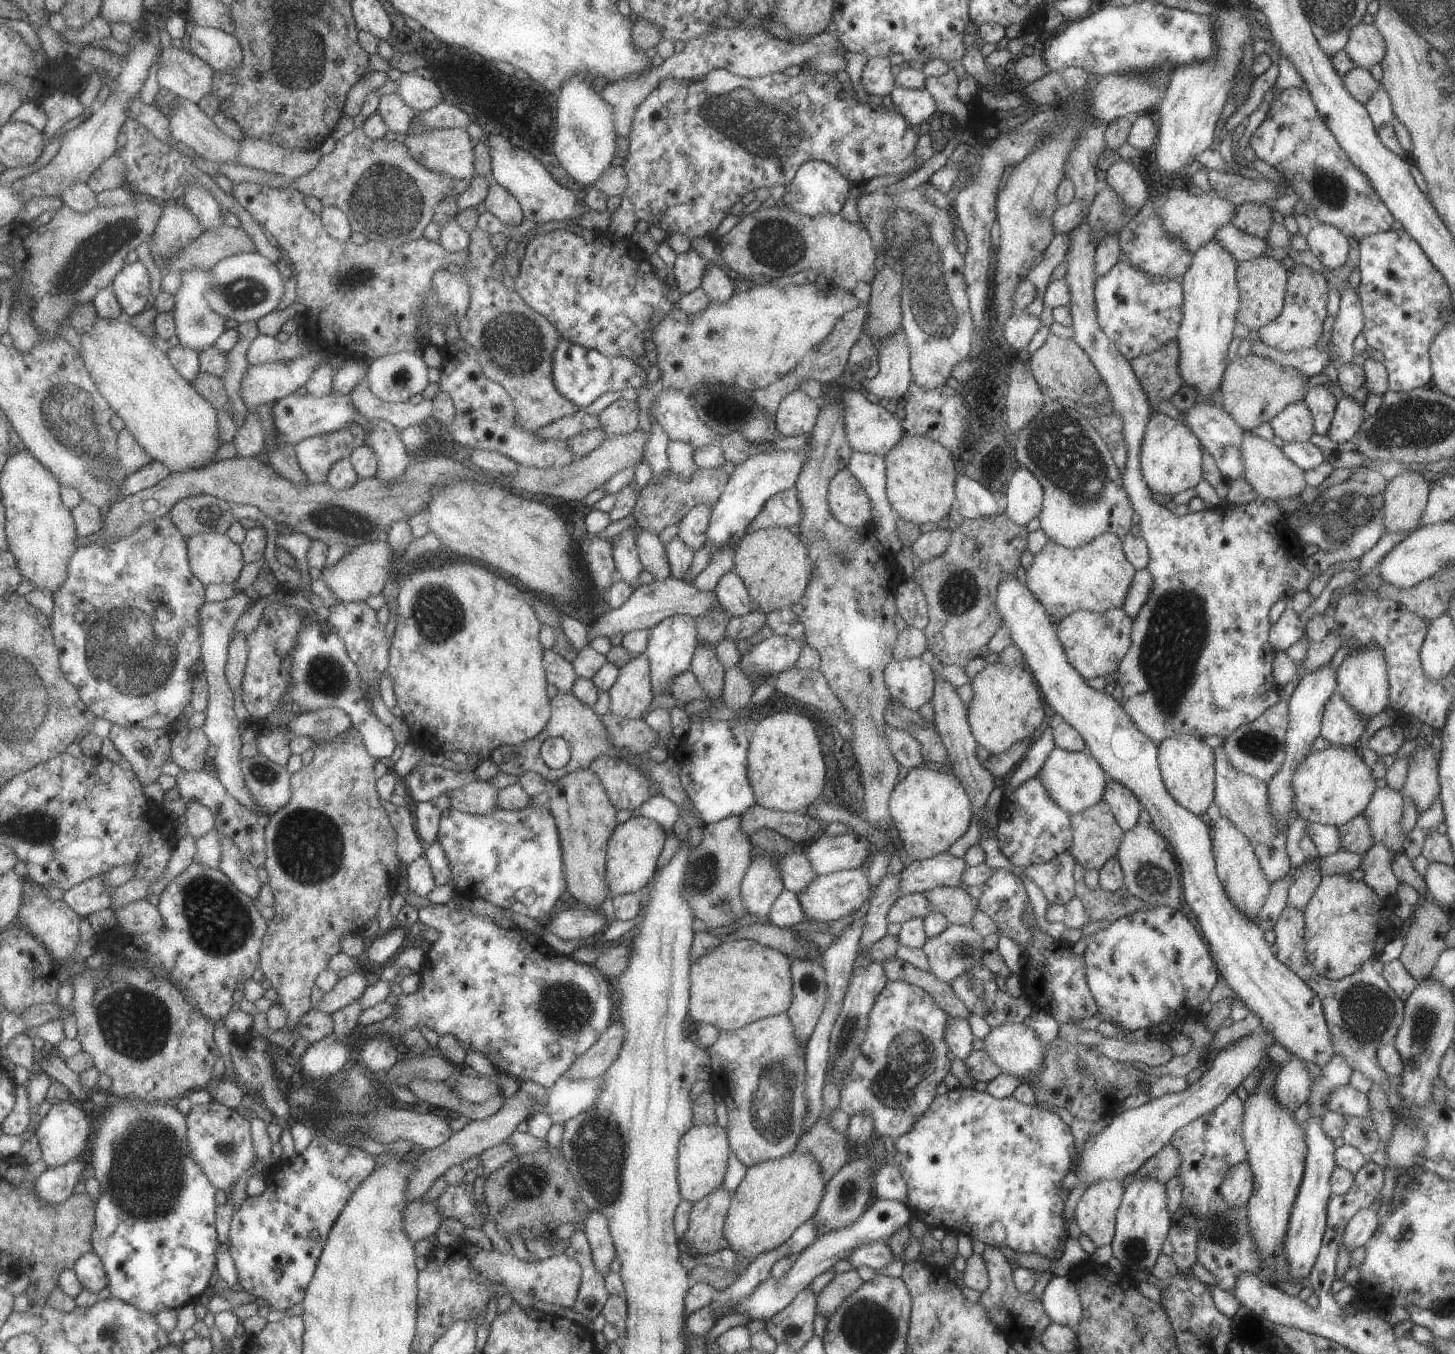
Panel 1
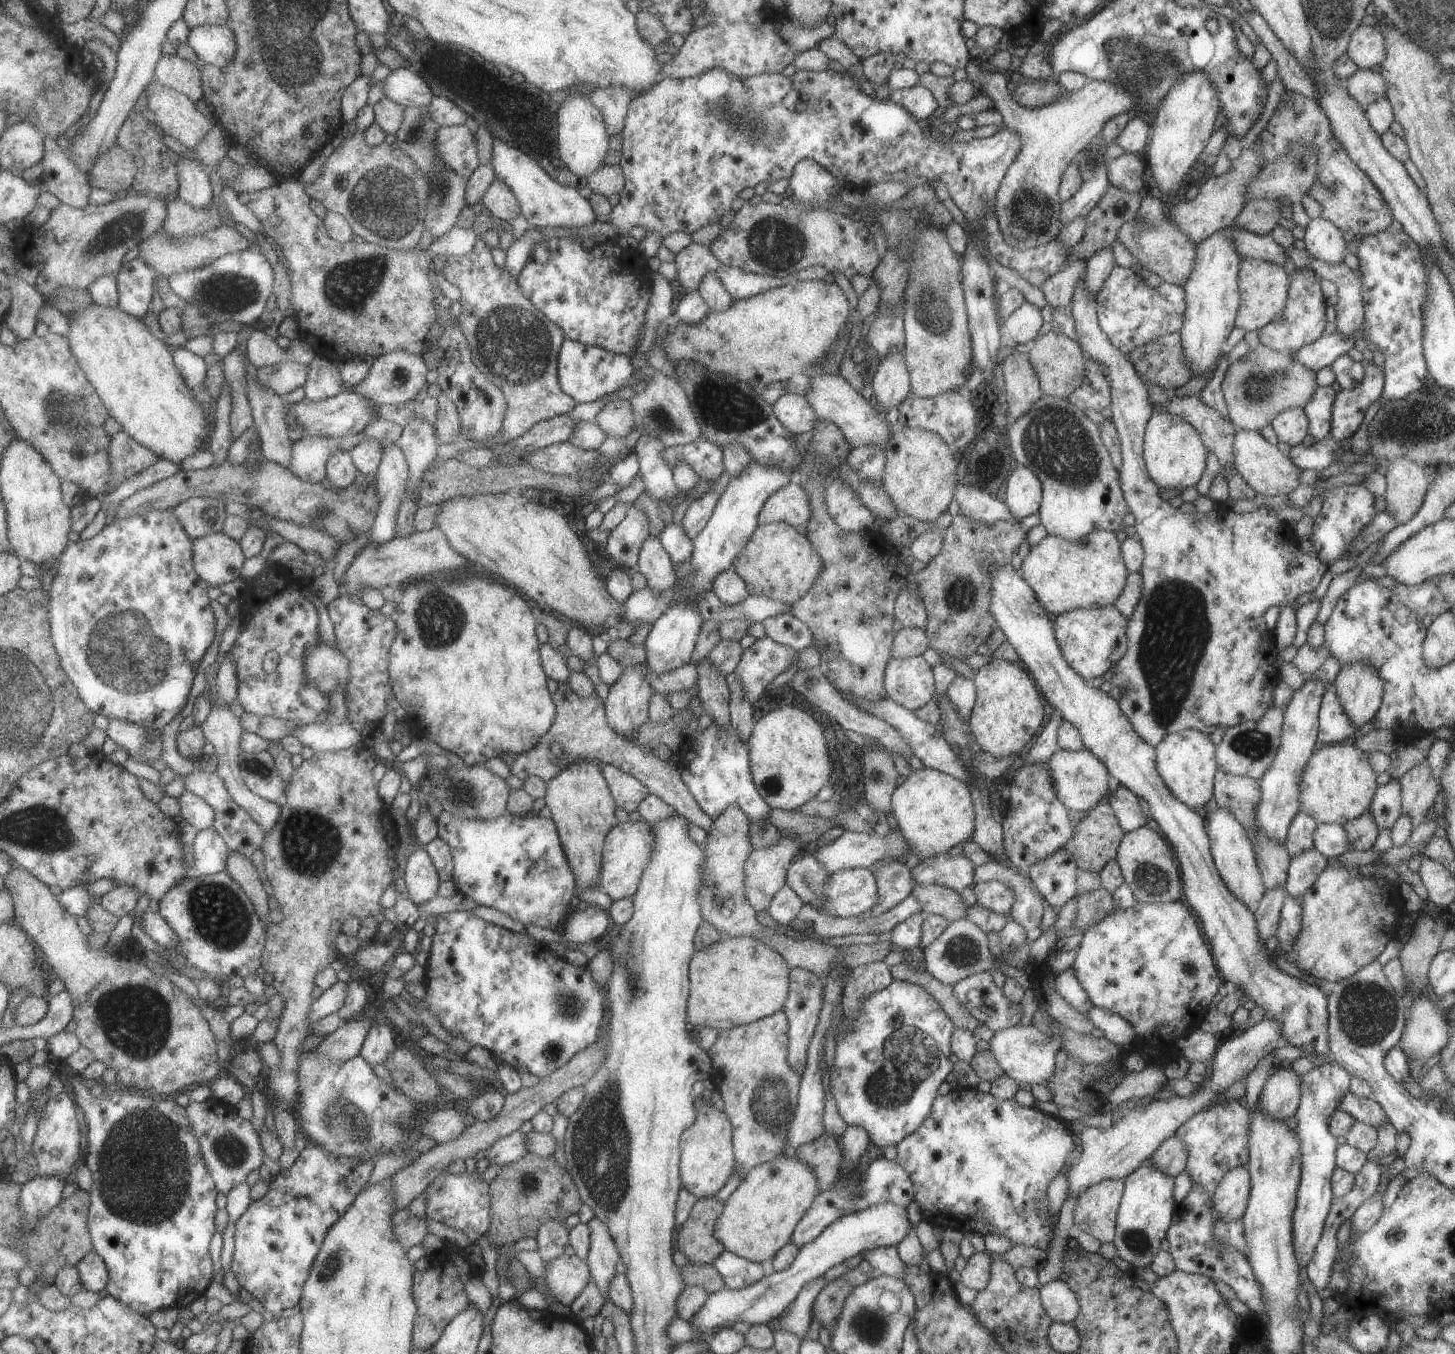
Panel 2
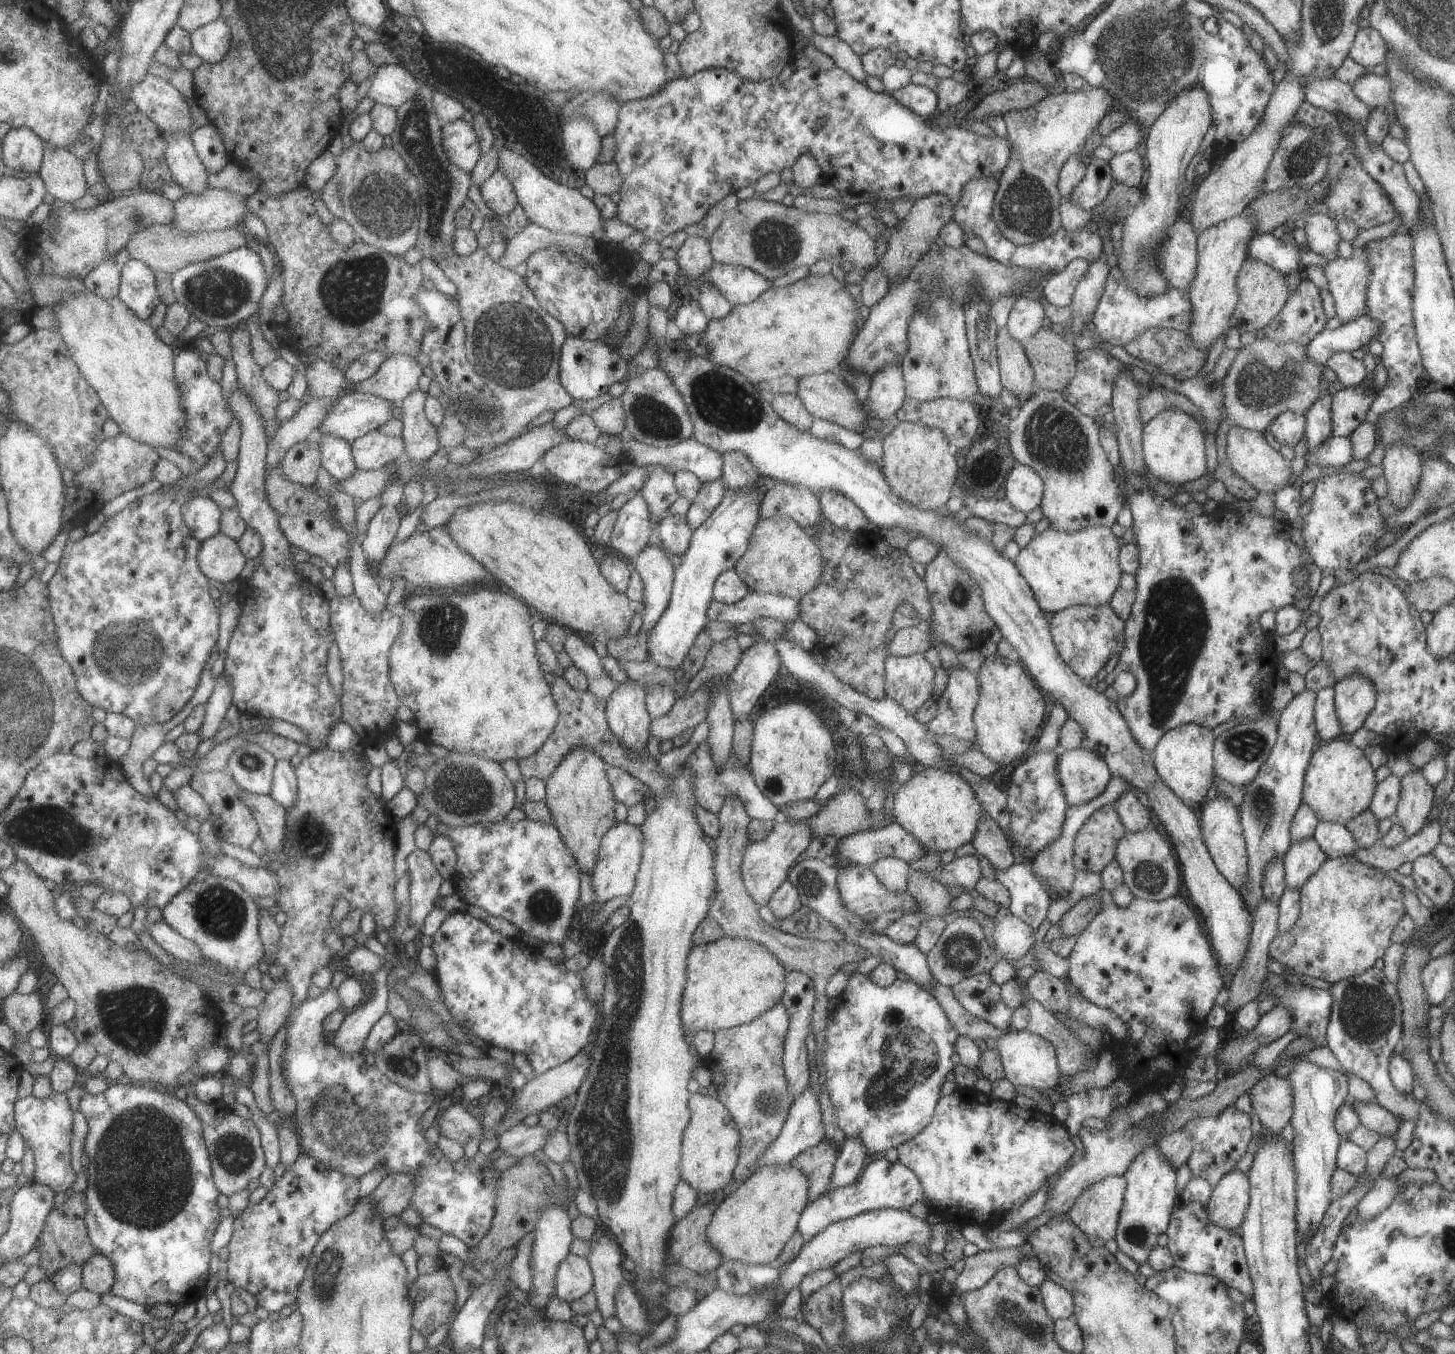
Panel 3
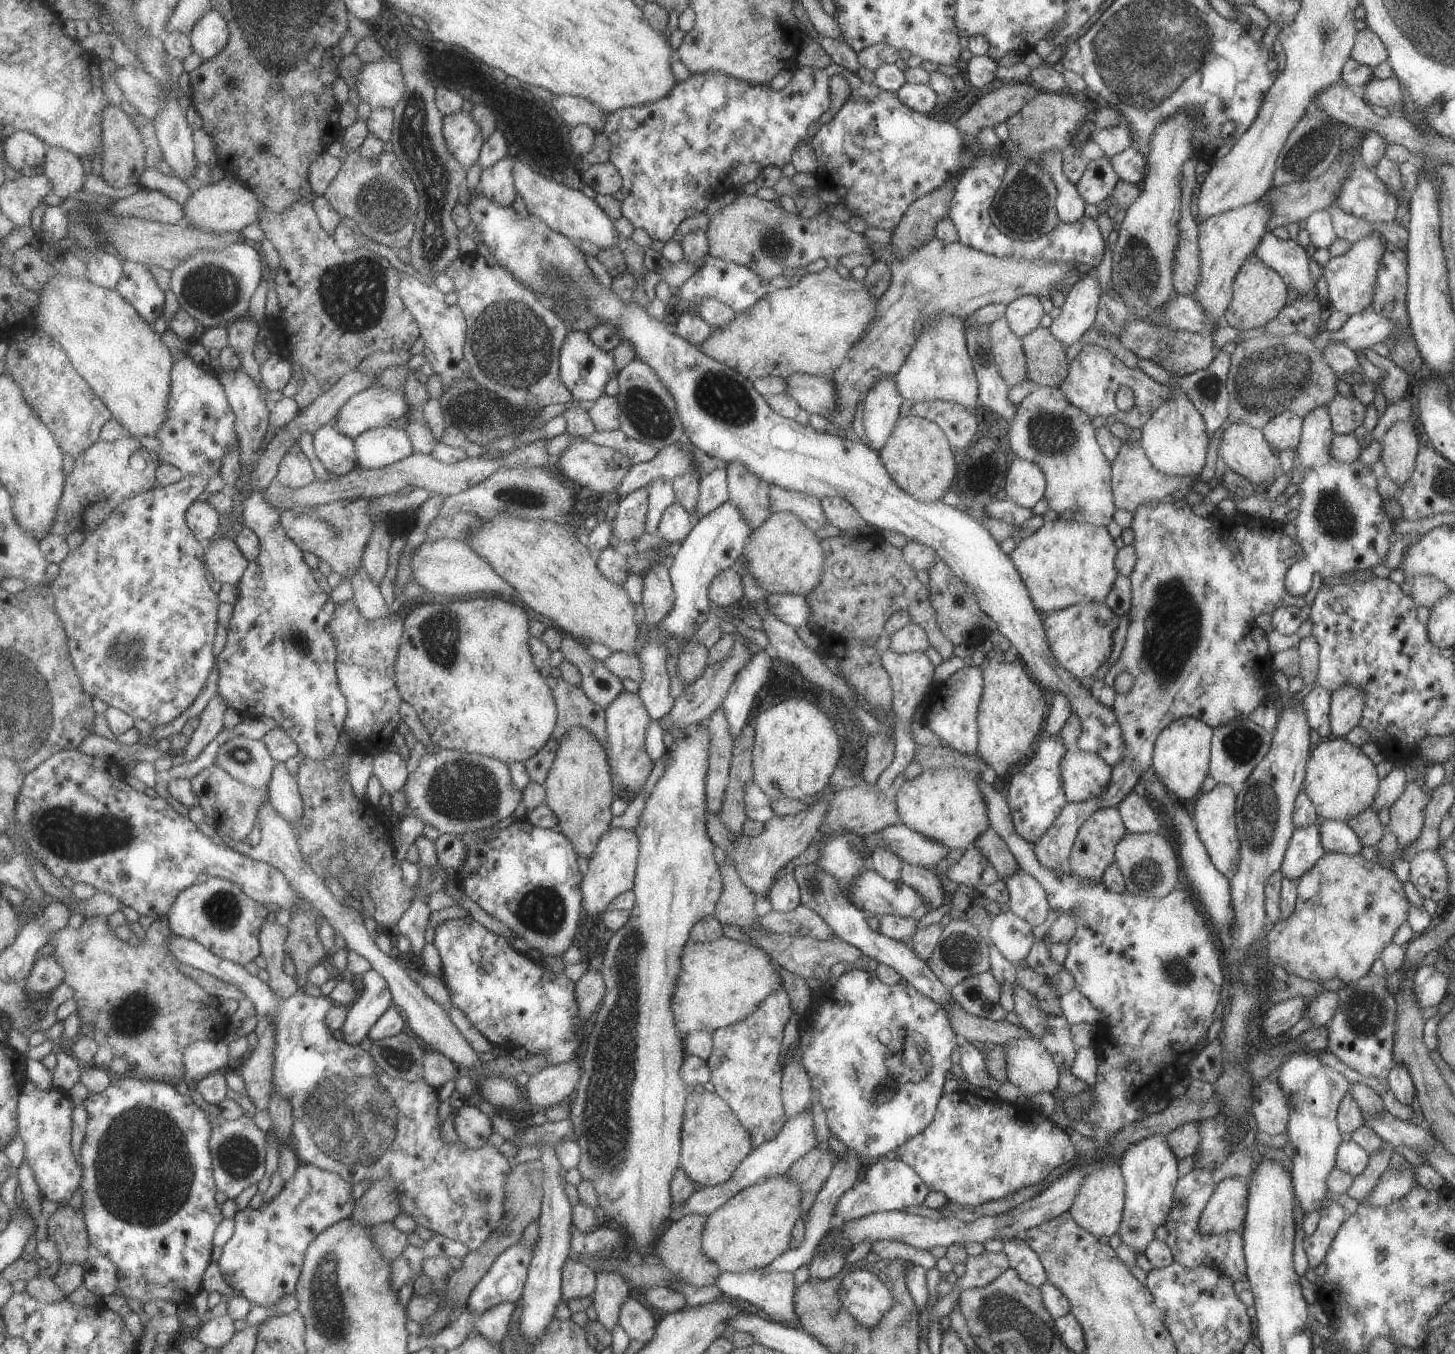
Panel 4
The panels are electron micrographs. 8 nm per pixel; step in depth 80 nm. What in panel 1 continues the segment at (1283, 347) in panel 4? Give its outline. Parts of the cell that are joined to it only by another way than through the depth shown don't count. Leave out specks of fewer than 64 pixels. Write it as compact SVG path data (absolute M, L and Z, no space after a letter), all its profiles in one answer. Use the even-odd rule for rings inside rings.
M1251 354L1234 356L1228 361L1222 377L1218 388L1222 397L1220 407L1233 417L1244 431L1250 431L1261 423L1268 423L1289 403L1302 399L1308 389L1305 385L1307 377L1299 374L1299 371Z

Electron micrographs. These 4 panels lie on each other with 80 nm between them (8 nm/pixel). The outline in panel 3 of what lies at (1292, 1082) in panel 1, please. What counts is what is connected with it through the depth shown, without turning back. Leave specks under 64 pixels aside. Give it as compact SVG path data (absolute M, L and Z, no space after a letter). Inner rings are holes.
M1270 1071L1247 1092L1251 1106L1261 1126L1272 1133L1280 1133L1292 1115L1293 1095L1290 1080Z

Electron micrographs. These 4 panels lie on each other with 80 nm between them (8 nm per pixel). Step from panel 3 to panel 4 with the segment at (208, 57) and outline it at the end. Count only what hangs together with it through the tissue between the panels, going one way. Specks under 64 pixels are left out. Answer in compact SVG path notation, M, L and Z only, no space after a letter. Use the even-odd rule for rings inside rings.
M214 8L197 23L190 36L196 52L208 61L225 50L230 34L228 21Z

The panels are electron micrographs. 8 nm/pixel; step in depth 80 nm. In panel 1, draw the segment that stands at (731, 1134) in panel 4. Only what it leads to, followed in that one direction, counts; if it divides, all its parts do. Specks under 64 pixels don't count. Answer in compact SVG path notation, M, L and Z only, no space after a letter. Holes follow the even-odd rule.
M717 1123L712 1125L693 1124L681 1135L676 1160L676 1179L681 1199L693 1204L721 1186L730 1148L726 1132L727 1130L723 1130Z

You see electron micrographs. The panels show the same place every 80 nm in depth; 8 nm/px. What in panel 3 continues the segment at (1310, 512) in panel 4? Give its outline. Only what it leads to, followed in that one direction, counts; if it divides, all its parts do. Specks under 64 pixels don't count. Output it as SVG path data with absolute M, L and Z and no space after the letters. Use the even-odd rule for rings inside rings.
M1328 389L1321 393L1315 402L1304 412L1306 425L1304 436L1307 442L1308 451L1323 442L1331 435L1331 409L1332 392ZM1341 472L1333 476L1321 475L1314 482L1311 511L1303 518L1300 532L1313 566L1327 576L1335 570L1350 570L1360 560L1375 555L1377 552L1371 548L1386 531L1382 528L1385 524L1377 509L1378 496L1373 492L1370 481L1357 473Z

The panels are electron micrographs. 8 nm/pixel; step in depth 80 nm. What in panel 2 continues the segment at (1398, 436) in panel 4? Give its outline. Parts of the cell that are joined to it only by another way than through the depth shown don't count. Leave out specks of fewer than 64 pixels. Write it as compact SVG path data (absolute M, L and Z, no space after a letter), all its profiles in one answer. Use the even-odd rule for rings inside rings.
M1403 457L1389 461L1384 477L1385 512L1397 525L1405 524L1421 508L1429 478L1423 466Z

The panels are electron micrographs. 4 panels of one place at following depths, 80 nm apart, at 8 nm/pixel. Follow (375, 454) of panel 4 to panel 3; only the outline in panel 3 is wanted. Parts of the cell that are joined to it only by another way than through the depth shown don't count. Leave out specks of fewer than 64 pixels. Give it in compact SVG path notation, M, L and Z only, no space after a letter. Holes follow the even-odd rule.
M371 431L353 443L357 466L366 471L382 469L391 461L405 458L406 446L402 436L386 436L382 432Z

